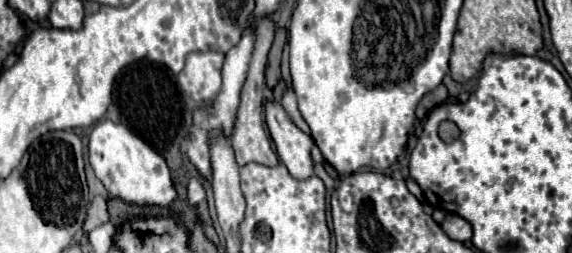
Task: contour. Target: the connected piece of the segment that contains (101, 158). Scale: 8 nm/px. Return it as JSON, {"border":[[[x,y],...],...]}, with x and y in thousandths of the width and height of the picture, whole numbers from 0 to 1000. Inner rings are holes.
{"border":[[[177,470],[163,502],[156,534],[156,644],[194,779],[208,779],[240,810],[281,818],[299,810],[309,779],[288,628],[215,486]]]}

